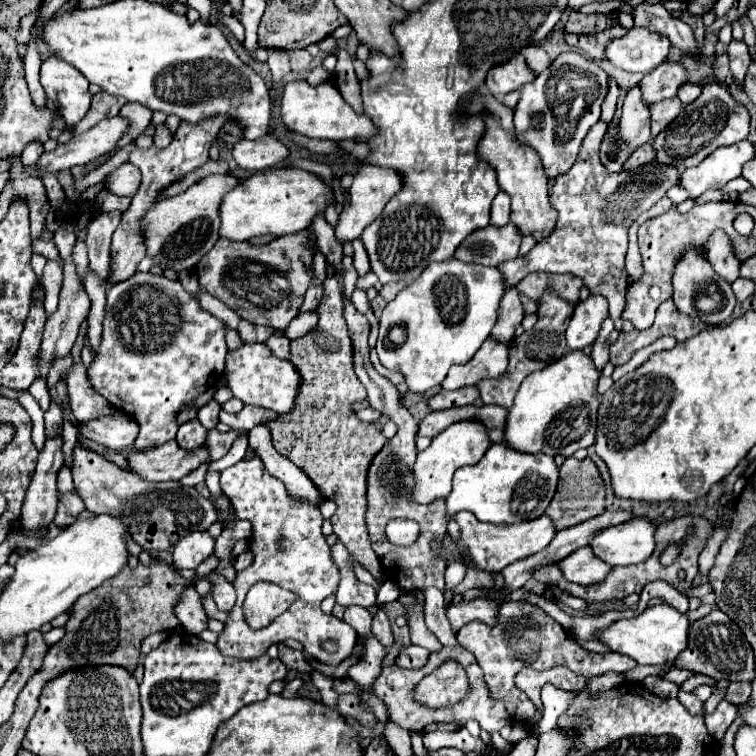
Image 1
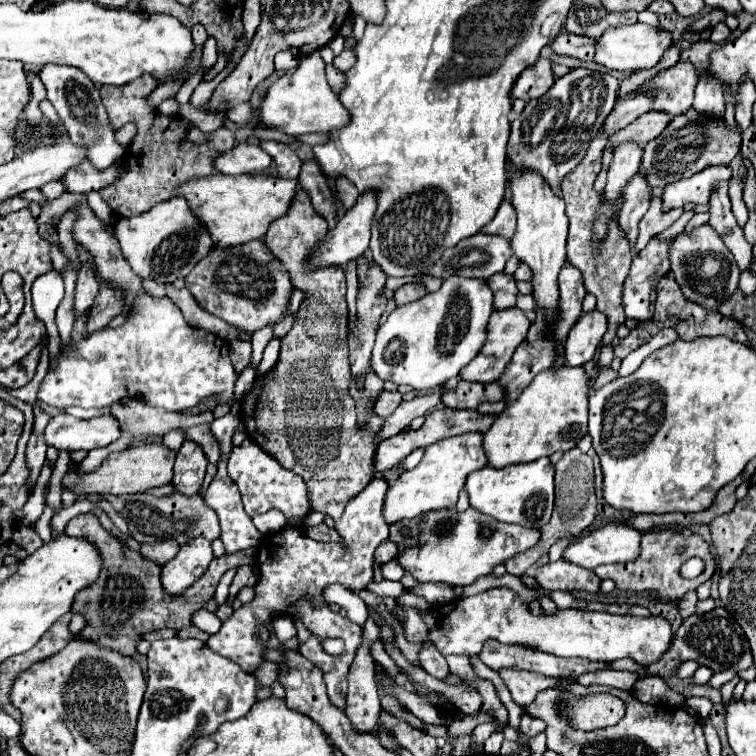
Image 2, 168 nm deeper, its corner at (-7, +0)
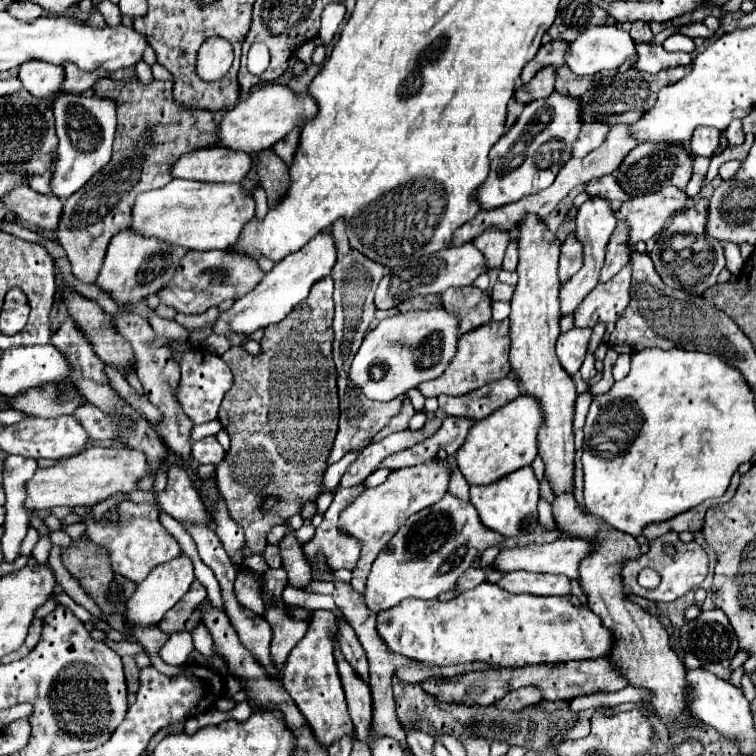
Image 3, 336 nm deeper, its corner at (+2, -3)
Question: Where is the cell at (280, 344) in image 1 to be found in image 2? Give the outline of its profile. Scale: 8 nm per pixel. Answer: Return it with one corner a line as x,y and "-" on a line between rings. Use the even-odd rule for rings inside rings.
273,338
273,340
267,344
267,348
265,348
265,352
263,352
263,360
261,360
261,364
257,366
257,376
267,374
267,372
277,364
279,348
281,348
281,342
279,342
277,338

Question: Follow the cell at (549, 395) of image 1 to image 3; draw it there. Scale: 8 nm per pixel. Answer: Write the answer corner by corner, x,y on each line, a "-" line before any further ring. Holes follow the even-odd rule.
528,393
518,395
514,401
506,403
496,413
480,419
472,427
464,445
456,453
458,469
462,471
462,475
466,477
468,483
488,485
524,465
530,465
534,461
534,457
538,455
536,437
538,437
542,423
544,423
544,411
542,411
540,403

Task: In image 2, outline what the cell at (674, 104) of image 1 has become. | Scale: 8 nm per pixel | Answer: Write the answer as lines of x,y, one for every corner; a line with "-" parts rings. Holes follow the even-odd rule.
647,112
645,116
641,116
641,118
637,118
633,124
629,124
627,128
623,128
621,132
617,132
617,134
613,134
611,138
609,138
609,144
607,144
607,148
611,148
611,150
615,150
619,144
623,144
623,142
635,142
637,146
645,146
647,142
651,142
653,138
657,138
663,130
665,130
665,126
669,124
669,120
671,120
671,116
669,114
665,114
665,112

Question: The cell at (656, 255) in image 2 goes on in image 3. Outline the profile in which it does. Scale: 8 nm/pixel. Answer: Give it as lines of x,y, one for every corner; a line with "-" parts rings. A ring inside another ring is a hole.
626,263
610,281
600,283
574,311
574,325
594,327
600,323
616,323
630,305
632,295
632,263

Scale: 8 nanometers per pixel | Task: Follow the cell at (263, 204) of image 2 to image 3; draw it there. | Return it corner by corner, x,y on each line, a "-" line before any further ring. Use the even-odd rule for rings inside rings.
174,179
162,189
140,193
132,207
132,229
142,235
156,235
174,245
196,251
228,249
240,239
244,225
256,215
254,197
240,183
204,183

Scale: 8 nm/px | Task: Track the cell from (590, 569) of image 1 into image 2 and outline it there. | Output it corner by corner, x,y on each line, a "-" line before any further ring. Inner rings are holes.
565,560
549,562
541,566
535,574
535,580
545,590
585,590
585,592
599,592
601,580
595,576
593,570
575,566

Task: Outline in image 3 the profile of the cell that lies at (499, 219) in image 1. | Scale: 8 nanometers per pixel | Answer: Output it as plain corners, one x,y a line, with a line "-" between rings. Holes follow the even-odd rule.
488,227
488,231
480,233
472,243
486,255
488,269
494,269
494,267
502,265
504,251
506,251
510,239
512,239
512,235
508,235
506,231
496,229
496,227

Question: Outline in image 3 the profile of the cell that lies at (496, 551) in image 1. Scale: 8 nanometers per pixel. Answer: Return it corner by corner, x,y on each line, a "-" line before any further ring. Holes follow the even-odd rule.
446,493
440,503
408,517
384,551
380,551
372,563
364,599
374,613
390,609
406,597
434,599
440,593
450,591
458,577
472,567
476,557
480,557
488,547
500,547
504,541
504,535
482,525
478,511
470,501
460,501

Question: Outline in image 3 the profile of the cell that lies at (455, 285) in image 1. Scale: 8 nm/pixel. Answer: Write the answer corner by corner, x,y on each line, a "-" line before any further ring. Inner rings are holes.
446,307
406,311
368,331
350,367
350,379
370,399
392,401
428,379
440,377
458,351
460,317

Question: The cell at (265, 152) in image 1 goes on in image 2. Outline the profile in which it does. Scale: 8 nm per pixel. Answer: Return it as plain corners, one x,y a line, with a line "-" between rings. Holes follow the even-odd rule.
241,142
231,150
217,154
213,158
213,166
221,174
243,174
243,172
259,174
267,170
269,164
271,164
271,156
259,146
253,146
247,142

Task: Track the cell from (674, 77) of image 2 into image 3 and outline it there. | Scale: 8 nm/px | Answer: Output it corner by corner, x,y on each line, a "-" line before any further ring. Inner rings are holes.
692,65
686,67
674,67
674,69
664,69
660,73
656,73
654,77
648,73
640,73
634,69
628,69
624,73
612,71
612,73
604,73
596,79
594,87
588,89
584,95
580,95
582,101
582,115
584,121
608,121
608,123
636,123
644,113
646,113
646,105
652,107
656,103
658,91
662,87
668,87
672,83
676,83
678,79
682,79
684,75
688,75
692,69

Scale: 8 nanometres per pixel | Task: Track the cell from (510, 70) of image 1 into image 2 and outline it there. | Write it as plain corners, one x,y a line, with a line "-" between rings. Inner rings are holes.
541,56
529,70
525,70
515,86
513,86
513,98
521,98
525,102
543,96
551,86
553,86
553,70
551,70
551,60
547,56

